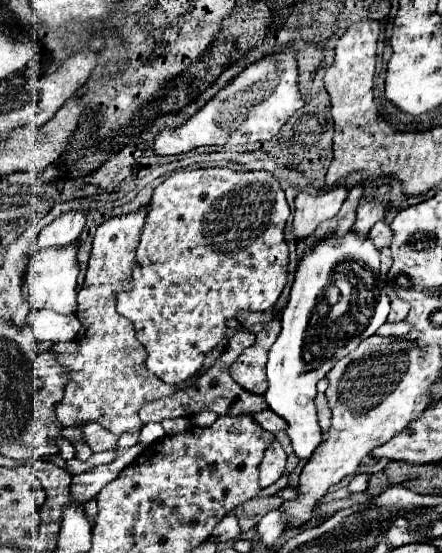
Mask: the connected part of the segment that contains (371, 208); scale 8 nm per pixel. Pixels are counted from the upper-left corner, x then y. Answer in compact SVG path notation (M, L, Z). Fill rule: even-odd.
M375 198L371 202L363 202L357 208L357 220L353 224L353 230L357 234L367 234L375 222L385 218L385 212L387 212L387 204L379 198Z

